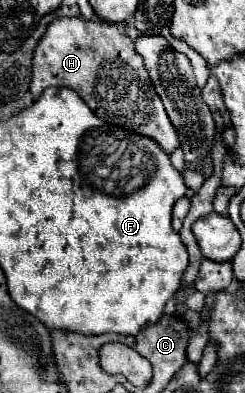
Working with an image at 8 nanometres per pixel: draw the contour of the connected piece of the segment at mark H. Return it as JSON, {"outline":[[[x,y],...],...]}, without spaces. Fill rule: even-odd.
{"outline":[[[80,16],[52,22],[34,50],[30,92],[38,98],[50,86],[76,90],[98,118],[152,138],[166,154],[178,148],[178,134],[172,122],[168,122],[168,114],[160,96],[152,90],[152,82],[148,82],[148,70],[134,50],[134,42],[114,24],[84,20]]]}

